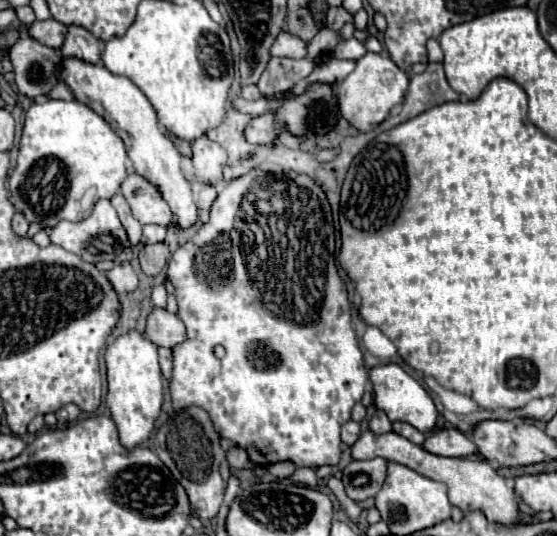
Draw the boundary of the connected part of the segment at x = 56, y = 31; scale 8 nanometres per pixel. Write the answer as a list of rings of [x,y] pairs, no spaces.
[[[45,19],[45,21],[33,21],[29,27],[29,35],[37,39],[39,43],[45,43],[51,49],[59,49],[65,41],[67,27],[55,19]]]

